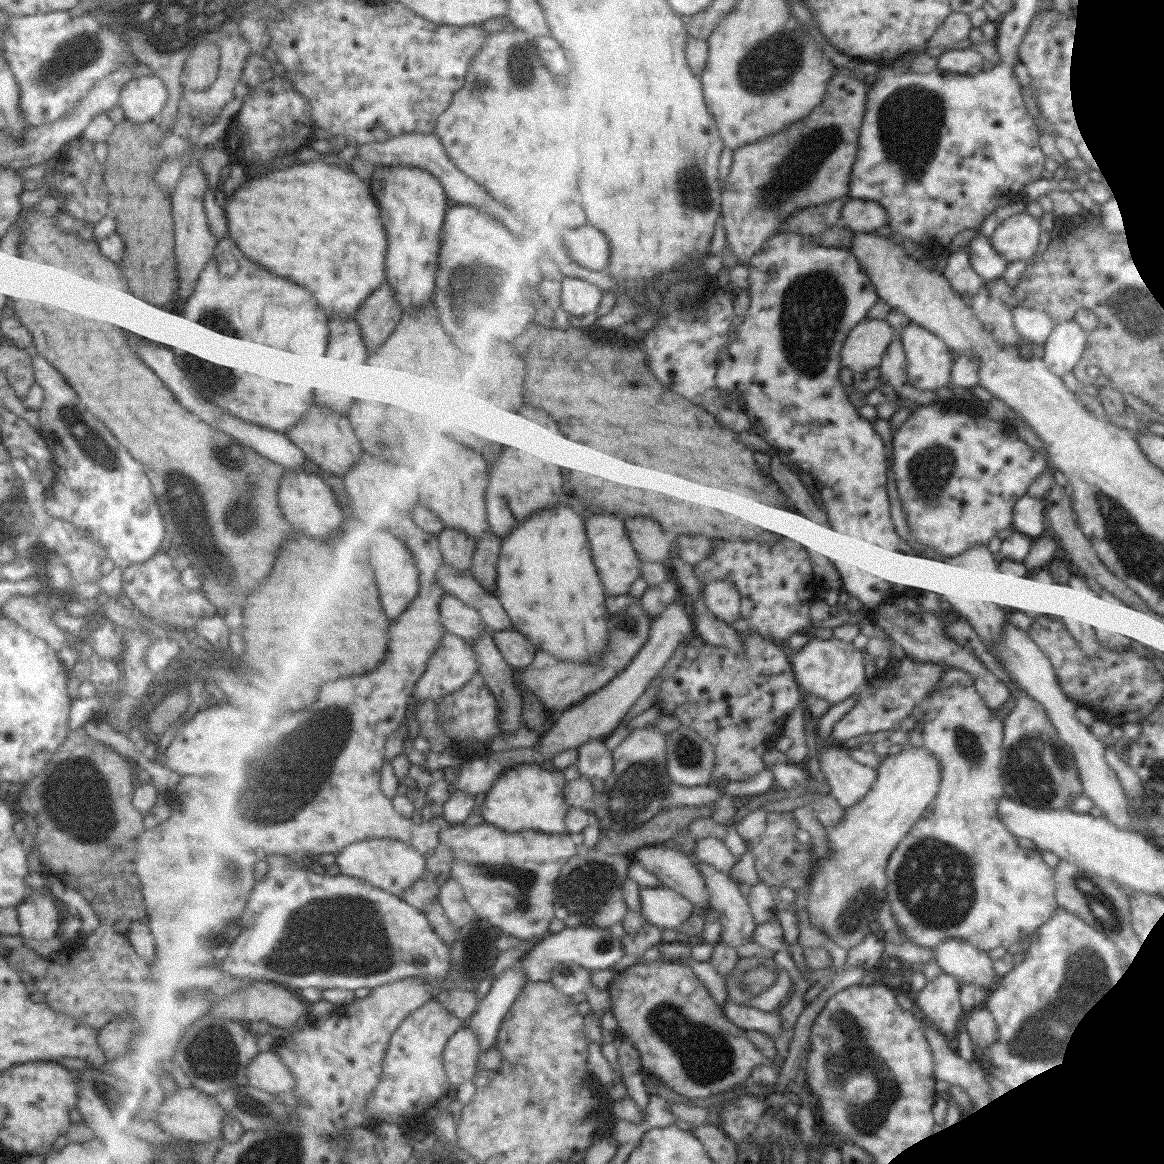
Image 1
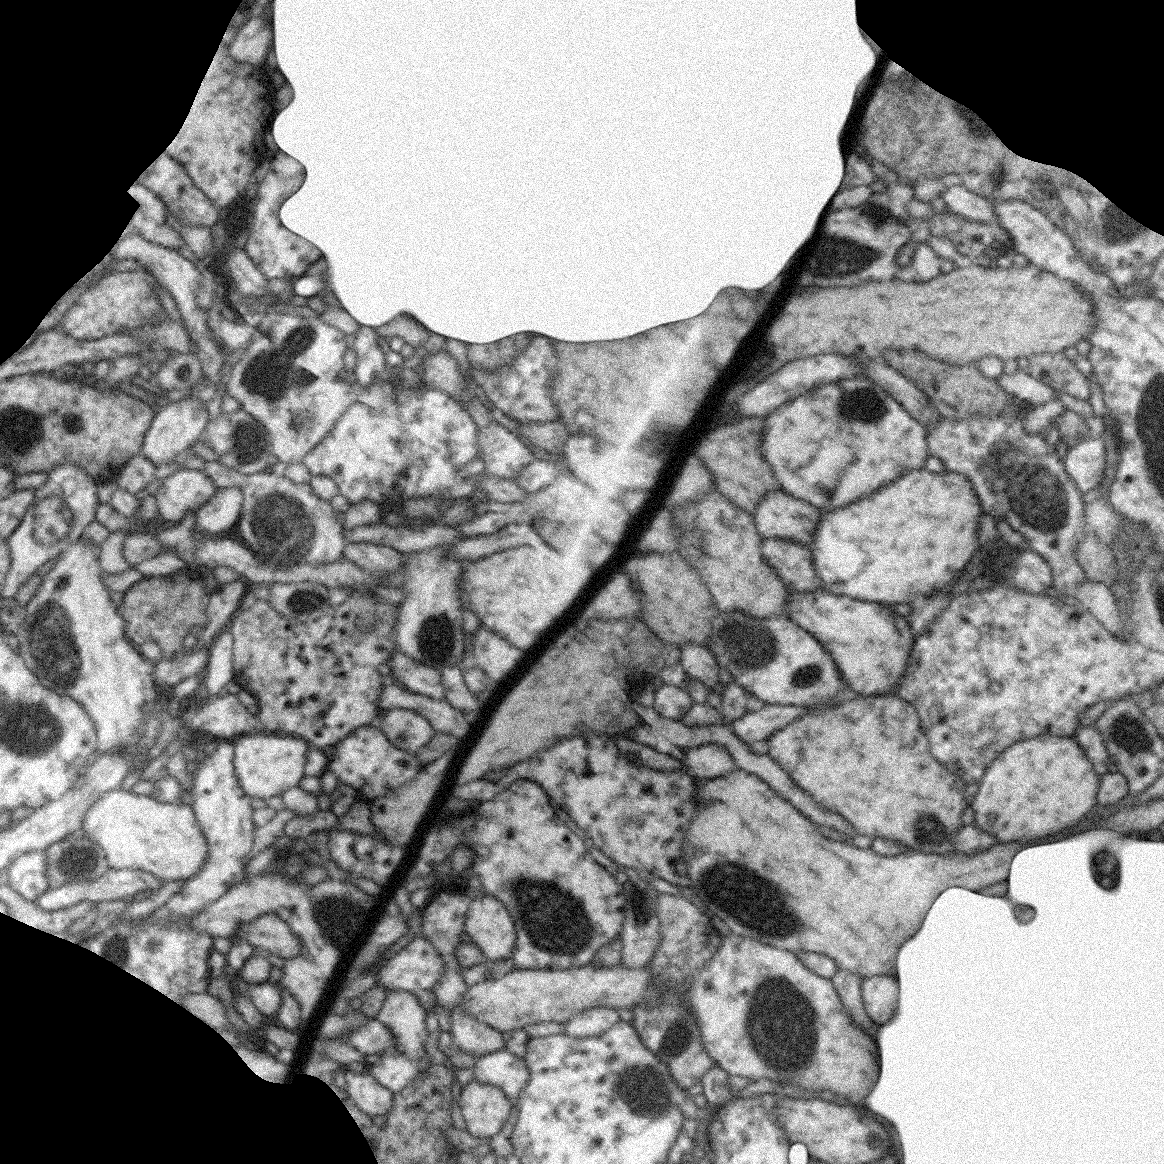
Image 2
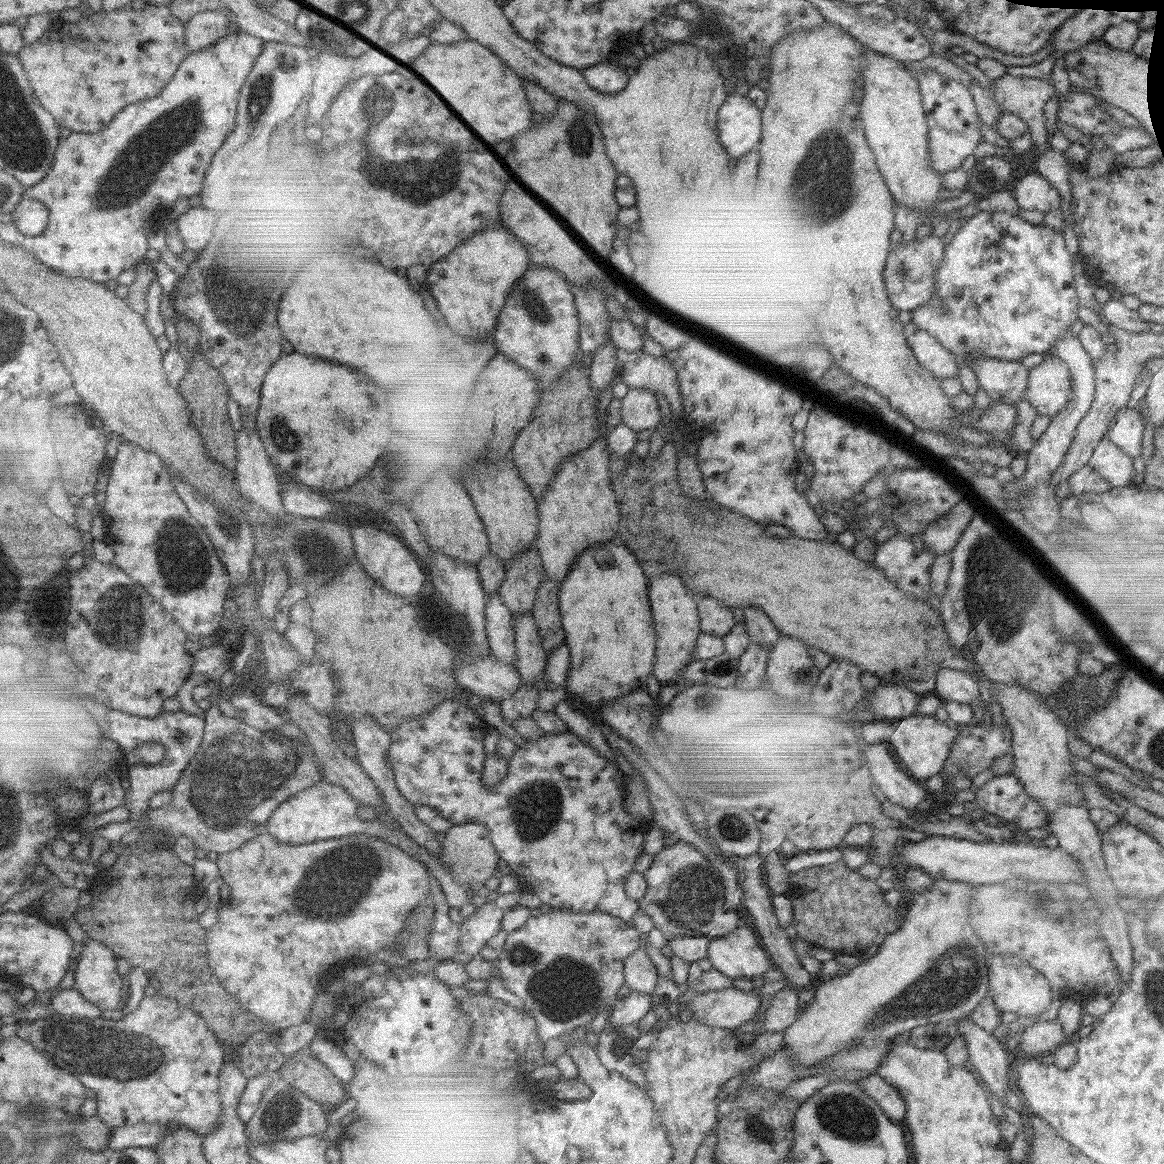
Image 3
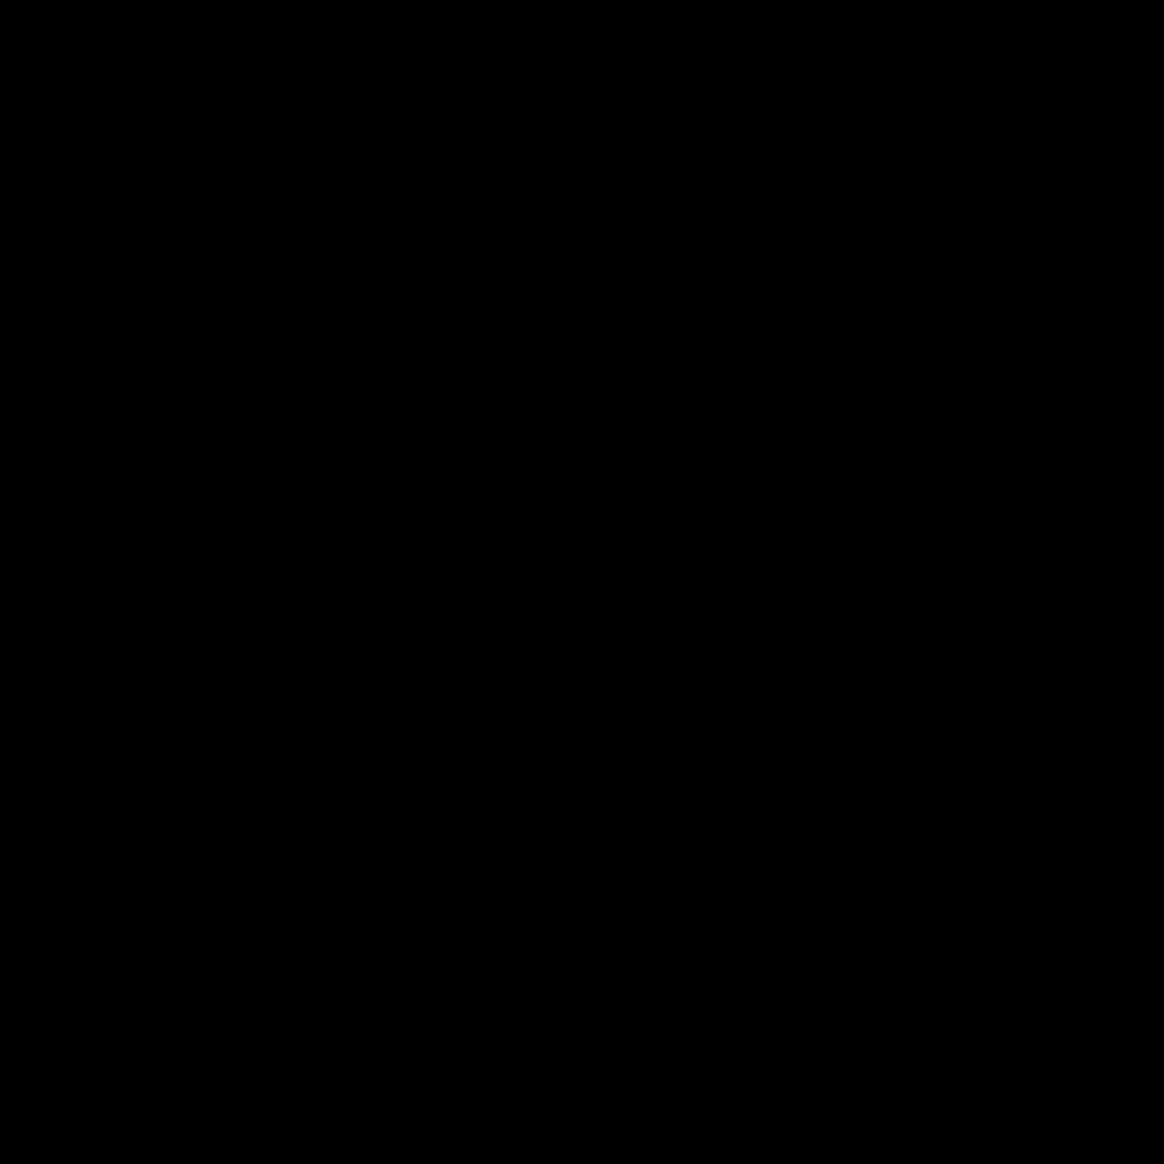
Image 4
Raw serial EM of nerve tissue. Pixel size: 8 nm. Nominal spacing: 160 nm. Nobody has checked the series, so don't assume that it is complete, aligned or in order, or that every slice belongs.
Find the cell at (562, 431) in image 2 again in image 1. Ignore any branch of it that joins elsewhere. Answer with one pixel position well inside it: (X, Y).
(312, 786)

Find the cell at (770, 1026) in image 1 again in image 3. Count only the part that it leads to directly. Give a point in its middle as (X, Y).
(887, 1097)

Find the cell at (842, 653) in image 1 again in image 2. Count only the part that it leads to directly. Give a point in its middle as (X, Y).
(266, 764)

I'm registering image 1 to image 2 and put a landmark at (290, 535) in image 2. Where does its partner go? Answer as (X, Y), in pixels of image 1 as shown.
(631, 792)

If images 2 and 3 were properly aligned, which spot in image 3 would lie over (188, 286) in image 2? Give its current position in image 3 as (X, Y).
(551, 1106)

